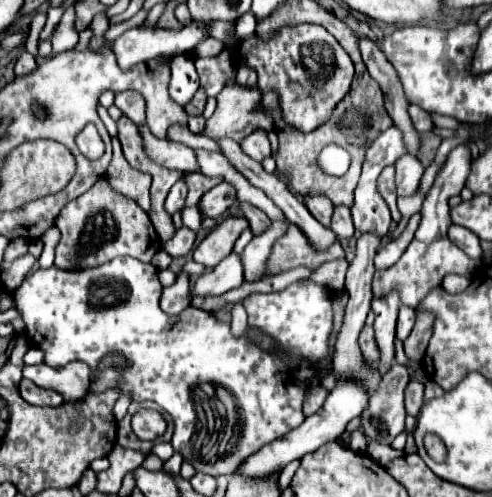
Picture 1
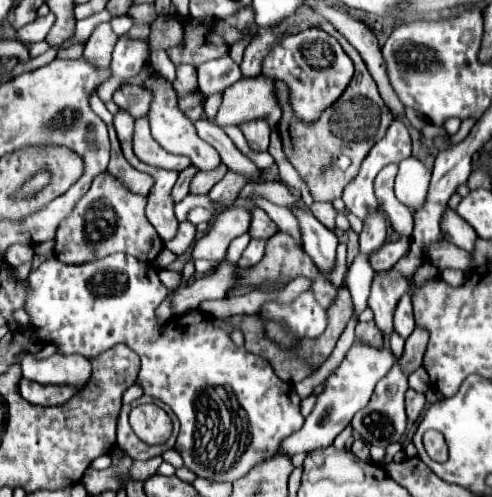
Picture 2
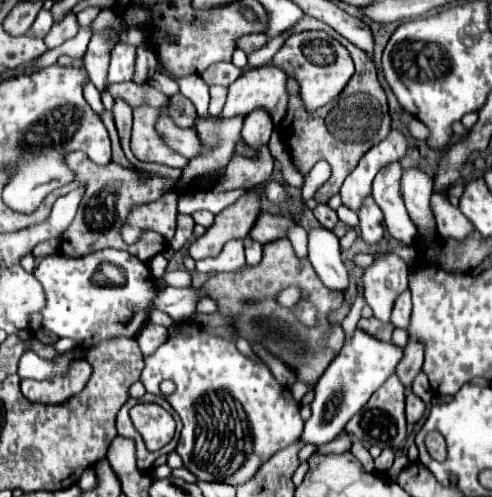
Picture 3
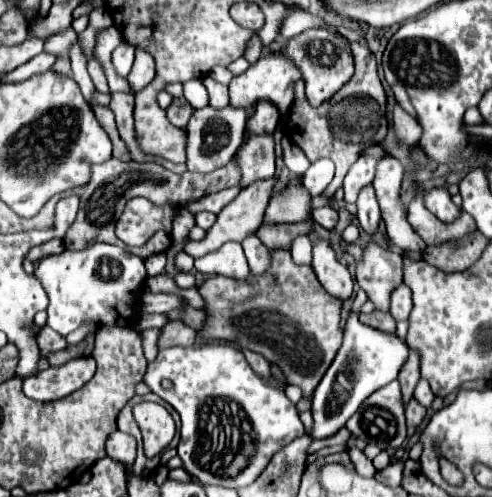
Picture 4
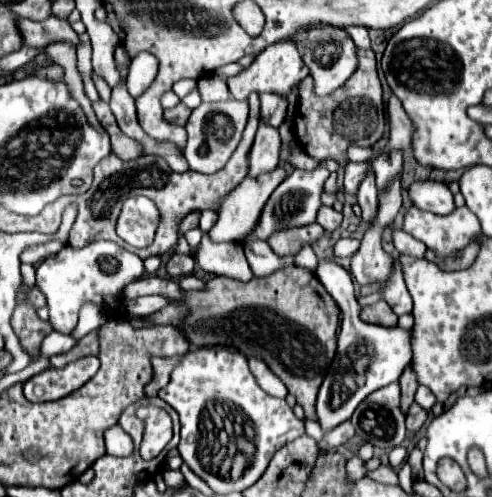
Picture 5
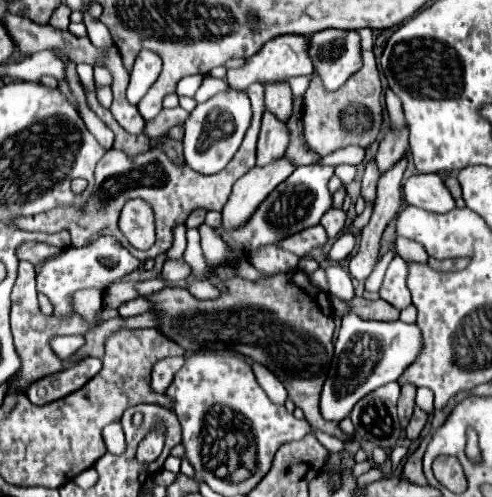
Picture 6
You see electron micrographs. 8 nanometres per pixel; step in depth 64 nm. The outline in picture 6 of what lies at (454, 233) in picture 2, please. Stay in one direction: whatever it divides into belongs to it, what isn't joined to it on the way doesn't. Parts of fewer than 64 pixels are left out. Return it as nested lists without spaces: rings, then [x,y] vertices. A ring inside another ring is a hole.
[[[414,174],[408,178],[404,184],[404,198],[416,208],[438,214],[444,214],[456,206],[450,190],[434,174]]]

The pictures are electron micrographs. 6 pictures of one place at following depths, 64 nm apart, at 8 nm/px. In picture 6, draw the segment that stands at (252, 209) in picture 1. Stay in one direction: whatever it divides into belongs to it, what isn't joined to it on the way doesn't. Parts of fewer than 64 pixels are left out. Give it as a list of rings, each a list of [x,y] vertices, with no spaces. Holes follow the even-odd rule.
[[[318,224],[318,226],[306,228],[302,232],[294,234],[294,236],[288,236],[288,238],[280,240],[276,246],[282,248],[282,250],[288,250],[288,252],[294,252],[296,256],[306,256],[314,248],[322,246],[326,240],[328,240],[328,236],[326,236],[324,228]]]

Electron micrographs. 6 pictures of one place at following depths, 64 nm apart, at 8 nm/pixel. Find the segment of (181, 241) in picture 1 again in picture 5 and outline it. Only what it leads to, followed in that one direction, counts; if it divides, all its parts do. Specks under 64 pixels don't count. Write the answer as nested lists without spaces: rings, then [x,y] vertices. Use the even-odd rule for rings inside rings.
[[[190,212],[188,216],[184,216],[180,226],[178,226],[178,236],[184,236],[190,228],[196,228],[198,226],[198,218],[200,218],[200,212]]]

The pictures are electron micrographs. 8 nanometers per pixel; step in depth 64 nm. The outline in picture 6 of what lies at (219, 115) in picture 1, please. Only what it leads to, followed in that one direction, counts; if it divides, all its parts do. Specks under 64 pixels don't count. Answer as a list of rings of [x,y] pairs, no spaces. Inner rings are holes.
[[[280,36],[276,40],[270,40],[268,44],[264,44],[264,48],[260,48],[260,52],[256,52],[256,56],[246,60],[246,66],[236,68],[236,70],[228,70],[228,86],[234,90],[244,92],[250,84],[258,82],[258,84],[276,84],[276,82],[288,82],[294,76],[308,76],[314,72],[312,62],[308,60],[306,54],[306,46],[308,46],[308,38],[306,36]]]

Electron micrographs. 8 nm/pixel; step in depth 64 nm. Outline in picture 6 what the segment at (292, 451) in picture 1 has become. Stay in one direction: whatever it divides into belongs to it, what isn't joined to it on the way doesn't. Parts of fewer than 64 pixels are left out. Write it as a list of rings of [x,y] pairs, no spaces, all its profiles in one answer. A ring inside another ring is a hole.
[[[326,266],[326,278],[328,278],[328,294],[336,296],[342,302],[350,302],[354,298],[354,286],[352,286],[352,278],[350,274],[336,266]],[[354,312],[344,314],[342,326],[340,326],[340,332],[336,338],[336,354],[332,360],[332,368],[328,372],[328,378],[324,382],[324,390],[320,396],[322,418],[328,422],[340,422],[340,420],[348,418],[358,400],[362,400],[366,394],[370,394],[372,390],[376,390],[384,384],[396,382],[402,376],[402,372],[408,368],[408,364],[412,364],[412,360],[416,360],[416,352],[420,352],[420,330],[416,328],[416,324],[404,324],[400,320],[396,320],[396,322],[364,322]]]

